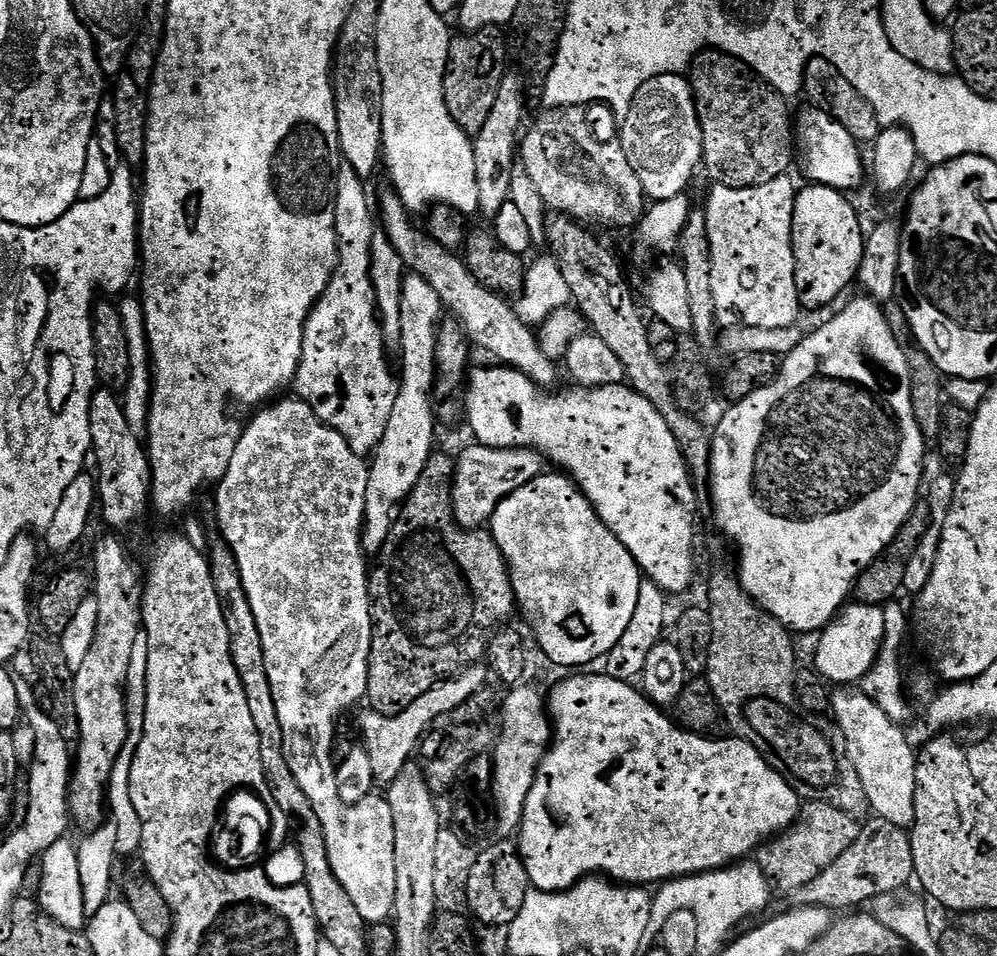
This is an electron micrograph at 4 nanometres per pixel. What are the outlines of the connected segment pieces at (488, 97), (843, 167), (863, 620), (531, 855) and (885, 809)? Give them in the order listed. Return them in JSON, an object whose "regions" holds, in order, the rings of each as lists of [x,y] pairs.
{"regions":[[[[485,30],[460,34],[449,46],[444,78],[446,110],[450,110],[450,118],[454,118],[454,122],[458,122],[458,126],[470,138],[475,138],[486,123],[486,118],[490,118],[494,98],[498,98],[498,86],[502,86],[502,78],[509,71],[510,48],[508,44],[504,45],[498,33],[496,30]]],[[[804,106],[800,116],[794,120],[794,136],[798,141],[798,164],[804,167],[807,178],[813,184],[825,184],[827,188],[837,188],[839,192],[851,193],[851,188],[856,188],[866,180],[866,160],[860,157],[861,145],[851,134],[846,131],[846,126],[821,108]]],[[[849,602],[819,633],[816,644],[816,672],[832,686],[857,685],[874,666],[883,642],[884,608]]],[[[572,674],[572,675],[569,675],[569,676],[572,676],[572,677],[570,677],[570,678],[569,678],[569,680],[564,680],[564,681],[562,681],[562,682],[561,682],[561,684],[560,684],[560,685],[558,685],[558,686],[557,686],[557,688],[556,688],[556,689],[554,689],[554,690],[553,690],[553,692],[552,692],[552,693],[550,693],[550,694],[549,694],[549,693],[547,693],[547,696],[546,696],[546,707],[547,707],[547,709],[548,709],[548,711],[549,711],[549,713],[550,713],[550,719],[551,719],[551,721],[552,721],[552,727],[553,727],[553,729],[554,729],[554,735],[553,735],[553,738],[552,738],[552,743],[551,743],[551,745],[550,745],[550,747],[549,747],[549,749],[548,749],[548,751],[547,751],[547,752],[545,752],[545,753],[544,753],[544,758],[543,758],[543,760],[541,760],[541,761],[540,761],[540,768],[539,768],[539,769],[538,769],[538,770],[537,770],[537,772],[536,772],[536,777],[535,777],[535,778],[534,778],[534,786],[533,786],[533,787],[532,787],[532,792],[531,792],[531,794],[530,794],[530,795],[528,795],[528,797],[527,797],[527,798],[526,798],[526,810],[525,810],[525,811],[524,811],[524,813],[523,813],[523,814],[522,814],[522,822],[521,822],[521,823],[520,823],[520,831],[519,831],[519,833],[518,833],[518,847],[519,847],[519,850],[520,850],[520,857],[522,857],[522,859],[523,859],[523,860],[524,860],[524,865],[525,865],[525,866],[526,866],[526,874],[527,874],[527,875],[528,875],[528,883],[529,883],[529,885],[531,885],[531,887],[532,887],[532,888],[533,888],[533,889],[535,889],[535,891],[537,891],[537,892],[567,892],[567,891],[568,891],[568,889],[569,889],[569,888],[573,888],[573,886],[575,886],[575,885],[576,885],[576,883],[577,883],[577,882],[579,882],[579,881],[580,881],[580,880],[583,880],[583,879],[585,879],[585,878],[592,878],[592,877],[595,877],[595,876],[596,876],[596,875],[597,875],[597,874],[599,874],[599,875],[600,875],[600,876],[601,876],[601,877],[604,877],[604,878],[607,878],[607,879],[609,879],[609,880],[611,880],[611,881],[613,881],[613,882],[619,882],[619,883],[621,883],[621,884],[623,884],[623,885],[625,885],[625,886],[653,886],[653,885],[652,885],[652,884],[660,884],[660,883],[662,883],[662,882],[663,882],[663,880],[665,880],[665,882],[671,882],[671,881],[674,881],[674,880],[678,880],[678,879],[680,879],[680,877],[682,877],[682,876],[696,876],[696,875],[697,875],[697,874],[698,874],[698,873],[700,873],[700,872],[714,872],[714,871],[716,871],[716,869],[717,869],[717,868],[727,868],[727,867],[728,867],[728,865],[729,865],[729,864],[734,864],[734,863],[737,863],[737,862],[739,862],[739,861],[741,861],[741,860],[743,860],[743,859],[745,859],[745,858],[748,858],[748,857],[751,857],[751,856],[752,856],[752,855],[753,855],[753,853],[755,853],[755,852],[756,852],[756,851],[757,851],[757,849],[759,849],[759,847],[760,847],[760,845],[761,845],[761,844],[763,844],[763,843],[765,843],[765,842],[767,842],[767,841],[769,841],[769,840],[771,840],[771,839],[772,839],[772,837],[773,837],[773,836],[779,836],[779,835],[780,835],[780,833],[781,833],[781,832],[783,832],[783,831],[784,831],[784,829],[786,829],[786,828],[788,828],[788,827],[789,827],[789,826],[791,826],[791,824],[792,824],[792,823],[794,823],[794,821],[796,821],[796,815],[797,815],[797,814],[799,814],[799,812],[800,812],[800,810],[801,810],[801,807],[802,807],[802,797],[800,797],[800,796],[799,796],[799,795],[798,795],[798,794],[797,794],[797,793],[796,793],[796,792],[795,792],[795,790],[794,790],[794,789],[793,789],[793,788],[792,788],[792,787],[791,787],[791,786],[790,786],[790,785],[788,785],[788,783],[787,783],[787,782],[786,782],[786,778],[782,778],[782,774],[778,774],[778,773],[777,773],[777,772],[775,772],[775,771],[774,771],[774,769],[773,769],[773,768],[771,768],[771,767],[770,767],[770,765],[768,765],[768,763],[767,763],[767,762],[766,762],[766,758],[762,758],[762,754],[758,754],[758,750],[754,750],[754,746],[750,746],[750,742],[746,742],[746,741],[745,741],[745,740],[741,740],[741,739],[739,739],[739,738],[731,738],[731,739],[732,739],[732,740],[712,740],[712,739],[716,739],[716,738],[709,738],[709,737],[708,737],[708,736],[707,736],[707,735],[704,735],[704,734],[697,734],[697,733],[694,733],[694,732],[686,732],[686,731],[684,731],[684,729],[683,729],[683,728],[681,728],[681,727],[680,727],[680,725],[679,725],[679,723],[677,723],[677,721],[676,721],[676,720],[675,720],[675,719],[673,719],[673,717],[672,717],[672,716],[671,716],[671,715],[668,715],[668,716],[669,716],[669,717],[668,717],[668,716],[663,716],[663,714],[662,714],[662,713],[660,713],[660,712],[663,712],[663,711],[661,711],[661,709],[660,709],[660,708],[659,708],[659,707],[657,707],[657,705],[655,705],[655,704],[653,704],[653,703],[652,703],[652,701],[651,701],[651,700],[649,700],[649,699],[648,699],[648,697],[647,697],[647,696],[645,696],[645,695],[644,695],[644,693],[643,693],[643,691],[641,691],[641,689],[640,689],[640,688],[639,688],[639,687],[636,687],[636,686],[633,686],[633,685],[632,685],[632,684],[631,684],[631,683],[629,683],[629,681],[627,681],[627,680],[615,680],[615,679],[614,679],[614,678],[612,678],[612,677],[610,677],[610,676],[608,676],[608,675],[605,675],[605,674],[599,674],[599,676],[576,676],[576,675],[580,675],[580,674]]],[[[836,690],[831,693],[831,715],[834,717],[834,723],[839,728],[842,735],[846,738],[848,743],[848,753],[850,754],[850,762],[854,762],[854,770],[858,770],[858,778],[862,778],[862,786],[866,790],[866,798],[868,799],[869,809],[879,819],[885,820],[886,822],[894,822],[894,826],[903,828],[905,830],[911,829],[912,823],[916,821],[916,757],[917,753],[912,752],[912,744],[904,737],[905,729],[901,725],[891,721],[886,716],[885,711],[882,710],[880,705],[876,704],[875,701],[870,699],[861,690]]]]}

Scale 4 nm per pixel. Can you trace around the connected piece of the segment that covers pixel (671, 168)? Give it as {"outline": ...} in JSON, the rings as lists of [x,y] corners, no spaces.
{"outline":[[[680,74],[650,78],[634,94],[628,112],[623,113],[624,125],[618,142],[642,182],[642,190],[649,201],[669,200],[685,195],[688,183],[704,159],[702,126],[692,97],[692,85]]]}

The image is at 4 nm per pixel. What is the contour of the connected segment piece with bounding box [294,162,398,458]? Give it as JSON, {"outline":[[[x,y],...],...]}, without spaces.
{"outline":[[[341,163],[340,175],[336,178],[336,270],[304,323],[302,358],[294,389],[295,395],[308,403],[321,422],[346,438],[354,454],[368,458],[382,442],[382,434],[386,434],[386,422],[390,422],[390,410],[394,410],[398,380],[393,365],[392,368],[388,365],[390,352],[384,343],[384,331],[380,329],[376,295],[370,278],[370,248],[378,228],[374,223],[374,204],[368,201],[364,184],[365,181],[349,164]]]}

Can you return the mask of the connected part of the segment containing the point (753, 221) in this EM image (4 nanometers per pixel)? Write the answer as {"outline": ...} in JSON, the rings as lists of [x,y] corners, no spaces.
{"outline":[[[785,174],[753,188],[727,188],[712,184],[706,211],[710,238],[710,290],[714,294],[717,321],[724,328],[735,324],[762,326],[766,330],[791,328],[797,323],[796,315],[802,312],[796,289],[796,263],[792,249],[792,219],[798,191],[792,185],[791,175]]]}

